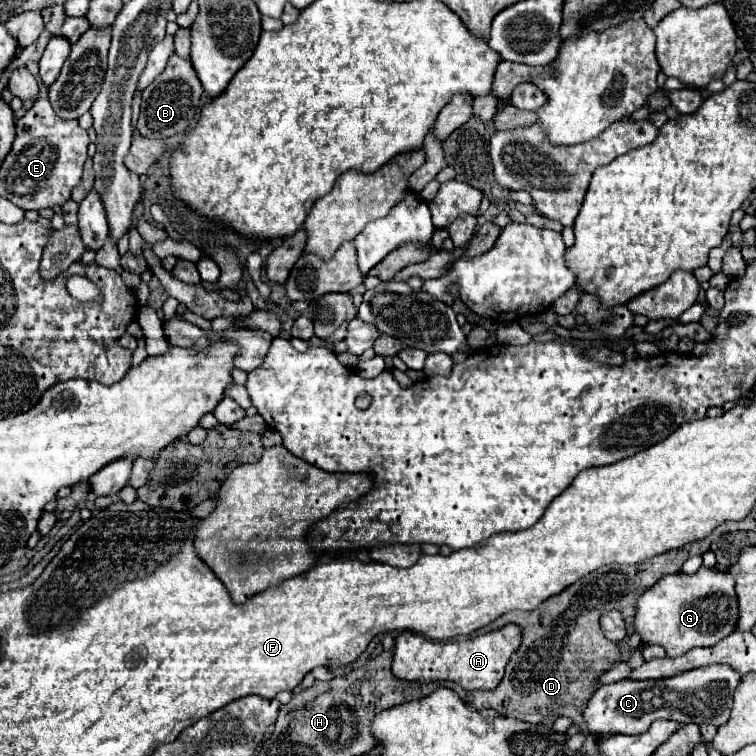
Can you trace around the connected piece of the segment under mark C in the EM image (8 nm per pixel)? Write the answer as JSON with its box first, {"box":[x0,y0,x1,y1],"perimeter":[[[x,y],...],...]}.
{"box":[584,664,740,738],"perimeter":[[[724,664],[704,666],[658,680],[620,680],[604,684],[592,694],[588,706],[584,708],[584,718],[588,730],[600,738],[614,734],[642,734],[658,718],[682,724],[714,724],[718,728],[730,718],[732,694],[738,684],[740,674]]]}

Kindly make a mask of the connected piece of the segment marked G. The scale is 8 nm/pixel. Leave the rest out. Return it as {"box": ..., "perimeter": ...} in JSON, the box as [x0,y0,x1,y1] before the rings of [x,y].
{"box":[634,566,738,658],"perimeter":[[[700,566],[694,574],[670,574],[660,578],[656,586],[638,598],[638,612],[634,630],[642,636],[644,644],[660,644],[670,658],[682,656],[688,650],[702,646],[716,646],[730,636],[738,624],[738,596],[736,582],[730,572]]]}

